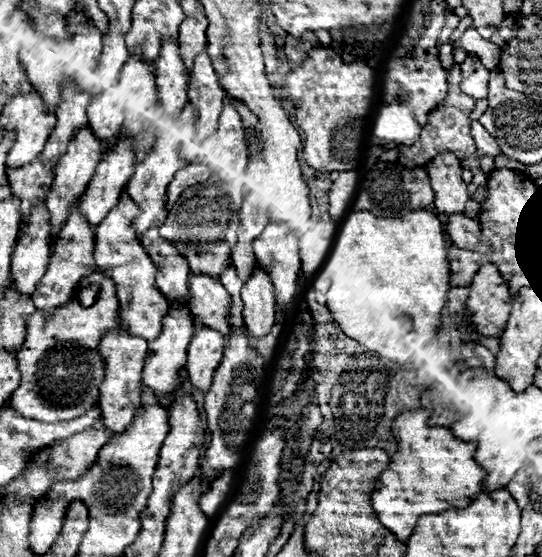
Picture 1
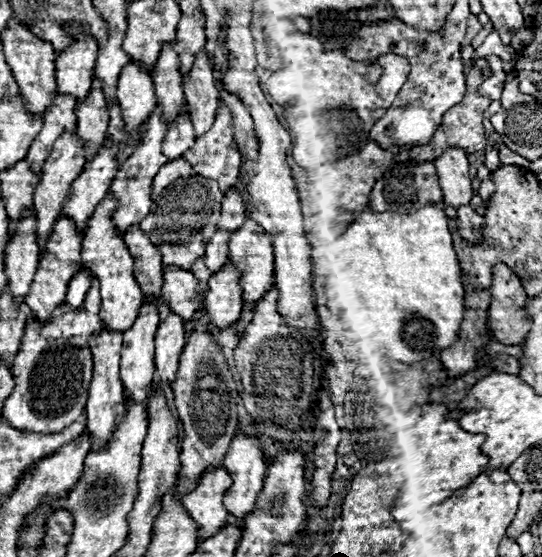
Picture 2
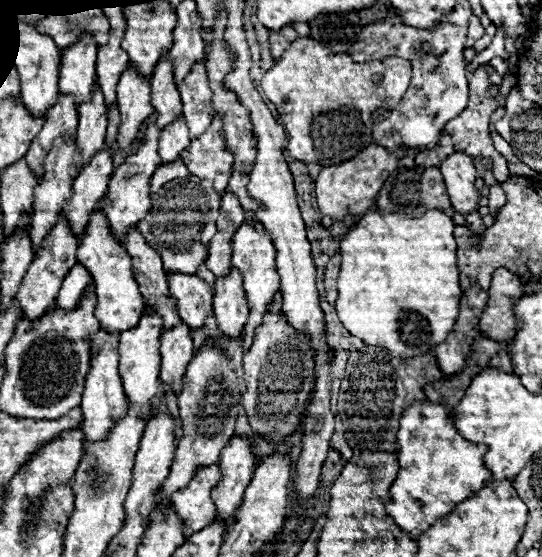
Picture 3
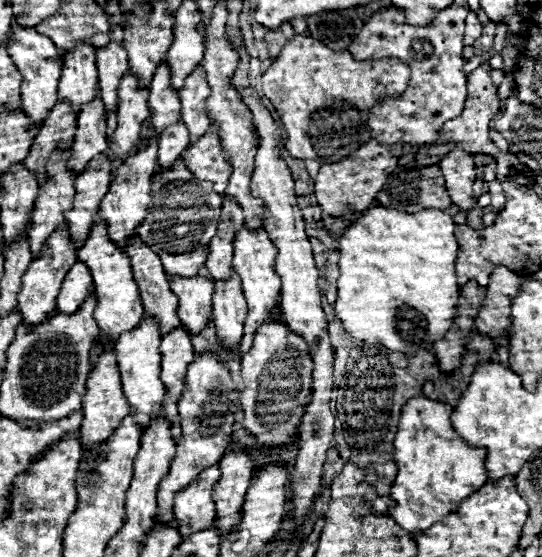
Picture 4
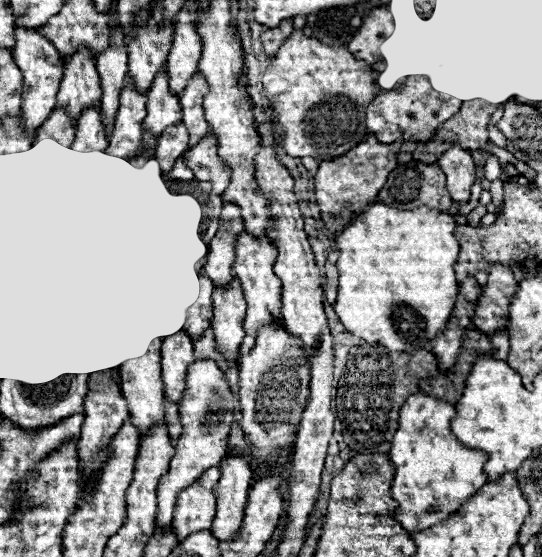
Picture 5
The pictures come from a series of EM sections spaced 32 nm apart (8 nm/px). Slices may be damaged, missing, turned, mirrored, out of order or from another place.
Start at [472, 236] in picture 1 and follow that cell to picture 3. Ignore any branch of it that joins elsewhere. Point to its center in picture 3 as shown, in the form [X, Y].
[474, 221]

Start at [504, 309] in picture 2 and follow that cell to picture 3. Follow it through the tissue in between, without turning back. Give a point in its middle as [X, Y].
[497, 321]

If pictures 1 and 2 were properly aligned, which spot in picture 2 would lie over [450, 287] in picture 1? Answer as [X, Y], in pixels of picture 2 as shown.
[469, 292]

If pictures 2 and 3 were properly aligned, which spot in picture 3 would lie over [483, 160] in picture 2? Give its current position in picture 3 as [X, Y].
[491, 170]

